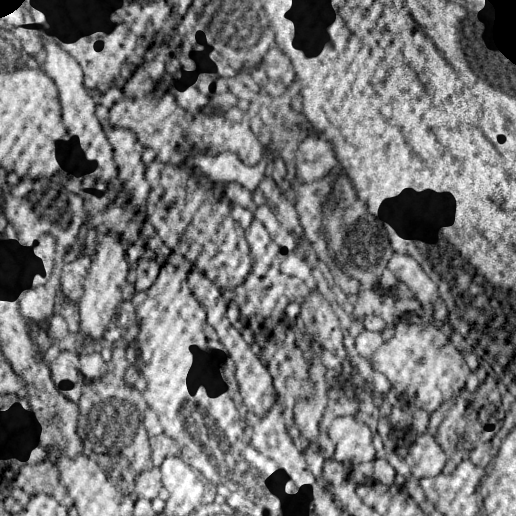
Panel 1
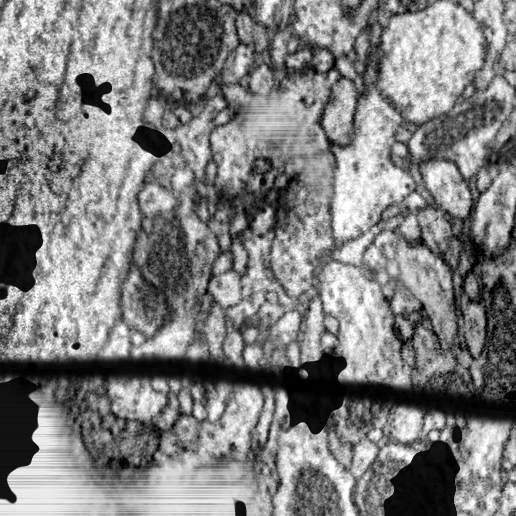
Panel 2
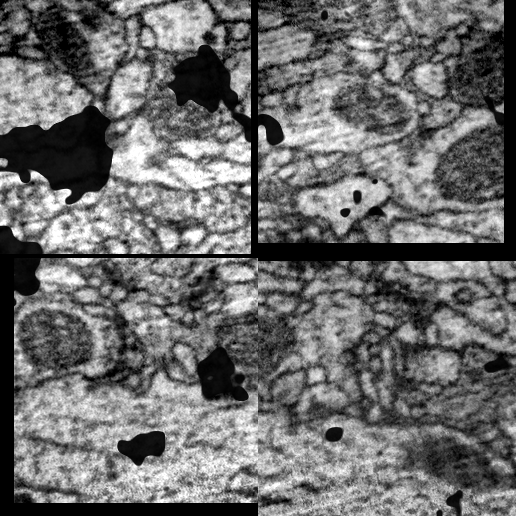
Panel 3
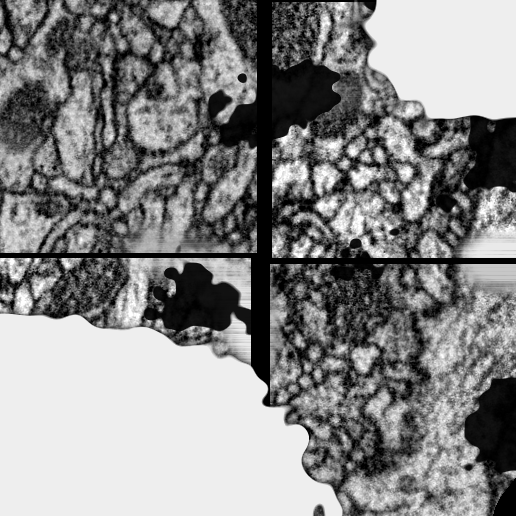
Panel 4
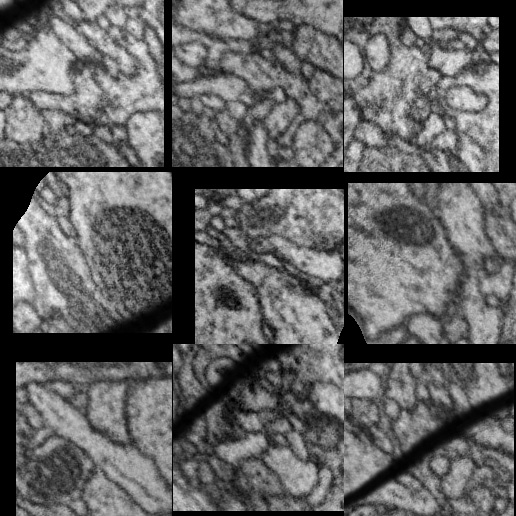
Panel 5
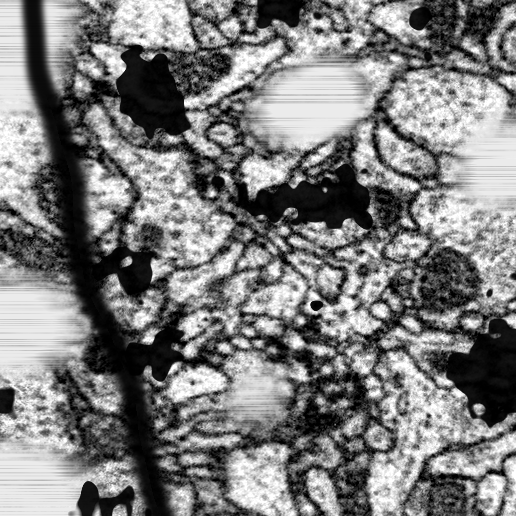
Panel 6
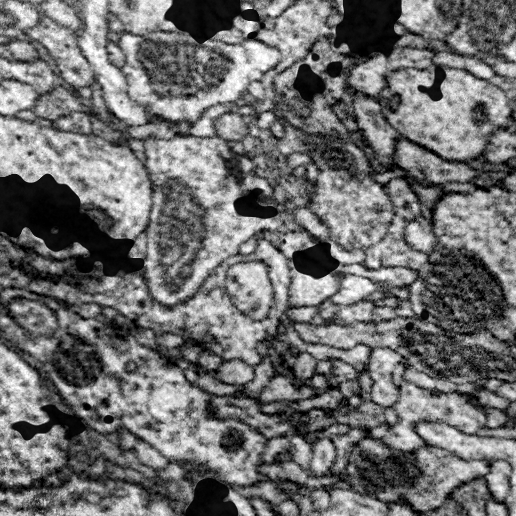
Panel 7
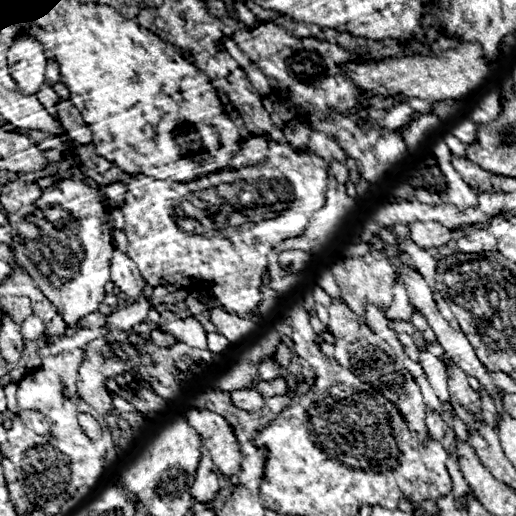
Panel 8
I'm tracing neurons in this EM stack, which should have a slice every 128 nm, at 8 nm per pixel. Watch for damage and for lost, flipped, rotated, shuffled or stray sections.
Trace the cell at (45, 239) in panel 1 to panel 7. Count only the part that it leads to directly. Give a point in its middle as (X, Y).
(424, 165)

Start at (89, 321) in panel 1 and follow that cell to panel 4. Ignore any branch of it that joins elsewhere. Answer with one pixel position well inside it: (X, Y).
(74, 124)

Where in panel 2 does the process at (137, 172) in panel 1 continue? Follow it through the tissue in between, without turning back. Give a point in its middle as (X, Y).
(336, 122)

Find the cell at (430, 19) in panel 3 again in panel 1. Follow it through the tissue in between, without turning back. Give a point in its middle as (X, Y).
(98, 503)

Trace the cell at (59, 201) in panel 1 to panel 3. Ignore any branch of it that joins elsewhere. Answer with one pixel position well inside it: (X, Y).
(89, 49)

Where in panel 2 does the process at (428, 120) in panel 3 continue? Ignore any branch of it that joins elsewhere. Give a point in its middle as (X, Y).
(364, 450)

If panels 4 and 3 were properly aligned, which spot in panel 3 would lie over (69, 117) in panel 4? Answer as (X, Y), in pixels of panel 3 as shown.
(312, 23)

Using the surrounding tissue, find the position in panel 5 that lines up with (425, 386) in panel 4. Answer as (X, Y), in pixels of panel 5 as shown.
(353, 114)

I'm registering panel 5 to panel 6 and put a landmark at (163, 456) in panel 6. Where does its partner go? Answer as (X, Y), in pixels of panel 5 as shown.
(429, 196)

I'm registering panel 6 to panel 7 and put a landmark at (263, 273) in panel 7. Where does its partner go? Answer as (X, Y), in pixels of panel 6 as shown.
(240, 279)

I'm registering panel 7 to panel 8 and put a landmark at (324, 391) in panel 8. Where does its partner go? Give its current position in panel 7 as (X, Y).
(424, 286)

